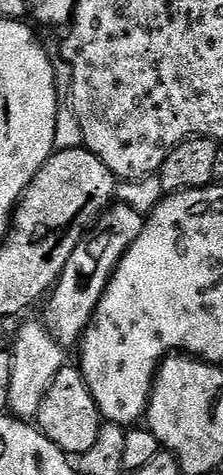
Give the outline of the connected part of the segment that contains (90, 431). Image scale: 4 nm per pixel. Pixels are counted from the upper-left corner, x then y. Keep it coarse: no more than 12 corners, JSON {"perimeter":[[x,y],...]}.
{"perimeter":[[64,364],[34,421],[63,453],[90,451],[102,418]]}

